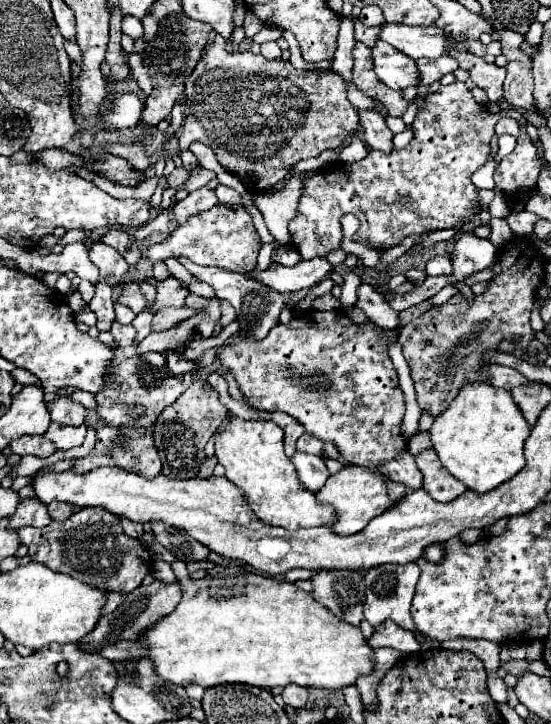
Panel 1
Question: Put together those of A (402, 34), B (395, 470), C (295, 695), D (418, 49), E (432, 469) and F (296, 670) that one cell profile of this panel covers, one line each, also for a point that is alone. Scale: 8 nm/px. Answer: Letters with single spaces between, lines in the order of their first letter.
A D
B
C
E
F

